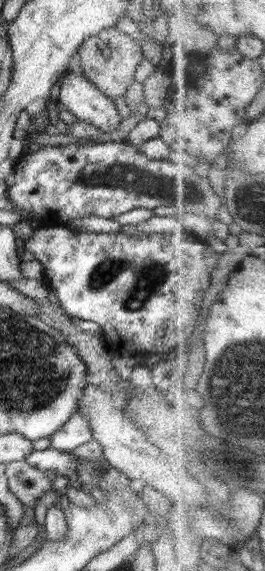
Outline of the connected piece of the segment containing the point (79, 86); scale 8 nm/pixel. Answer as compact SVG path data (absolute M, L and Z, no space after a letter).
M77 57L71 59L67 70L60 75L54 93L65 110L78 120L96 125L102 134L118 130L123 118L116 104L86 78Z

